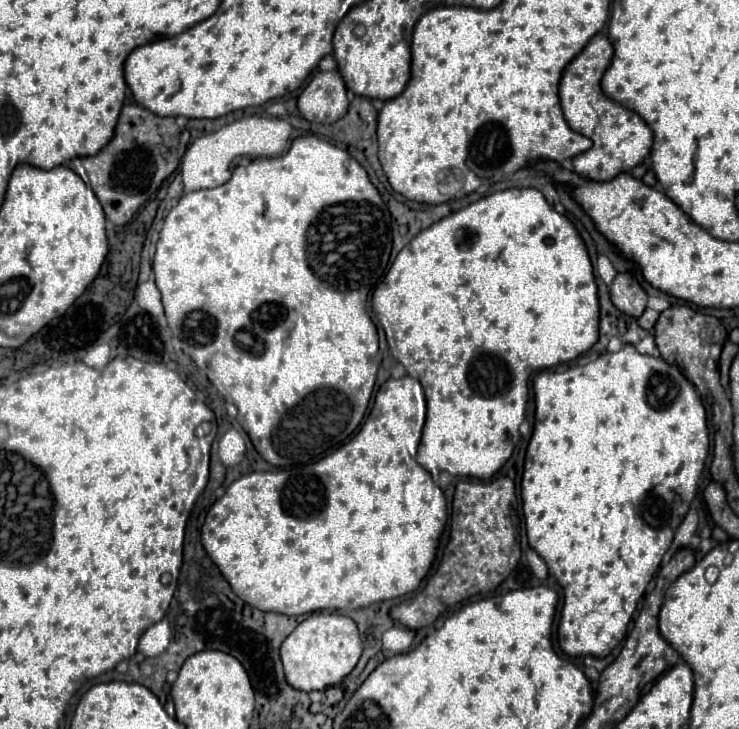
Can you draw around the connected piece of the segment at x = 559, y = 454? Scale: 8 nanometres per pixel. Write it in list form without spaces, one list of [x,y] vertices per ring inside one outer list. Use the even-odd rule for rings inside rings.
[[[626,345],[616,353],[602,353],[596,361],[590,361],[584,367],[574,365],[562,373],[556,373],[556,371],[538,373],[534,377],[534,399],[536,399],[536,425],[526,451],[524,475],[522,475],[522,503],[524,503],[522,509],[526,517],[528,541],[530,541],[530,547],[546,561],[550,573],[556,577],[556,581],[564,589],[564,609],[558,625],[558,643],[562,651],[572,657],[578,657],[578,655],[606,657],[626,637],[626,629],[636,611],[636,603],[640,601],[646,585],[656,573],[664,553],[668,551],[674,539],[674,533],[682,517],[688,513],[690,503],[696,497],[698,479],[702,475],[704,461],[708,457],[708,447],[710,447],[706,411],[700,397],[694,391],[694,385],[682,373],[678,379],[678,367],[668,365],[660,357],[642,355],[632,345]]]

